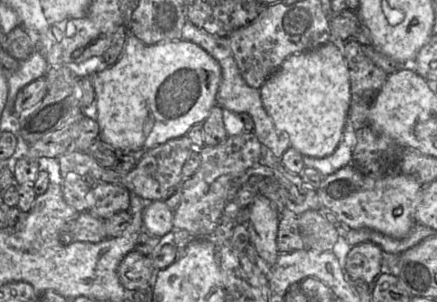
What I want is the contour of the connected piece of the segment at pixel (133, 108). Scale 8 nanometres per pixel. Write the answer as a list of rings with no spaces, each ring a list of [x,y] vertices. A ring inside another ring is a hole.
[[[130,33],[120,59],[105,71],[89,76],[96,100],[93,115],[99,125],[99,138],[115,150],[147,151],[169,140],[187,135],[191,127],[202,123],[216,104],[221,82],[221,66],[197,44],[172,40],[147,45]]]

